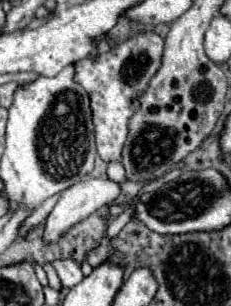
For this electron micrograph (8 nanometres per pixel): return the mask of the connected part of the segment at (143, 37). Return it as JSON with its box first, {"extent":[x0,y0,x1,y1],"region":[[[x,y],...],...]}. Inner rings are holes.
{"extent":[74,32,164,162],"region":[[[138,32],[132,38],[118,42],[110,48],[110,52],[94,58],[82,58],[74,62],[74,80],[86,90],[92,108],[94,134],[96,134],[96,150],[104,162],[120,160],[122,146],[126,144],[128,122],[138,110],[138,98],[146,92],[150,78],[162,66],[164,38],[156,32]]]}

